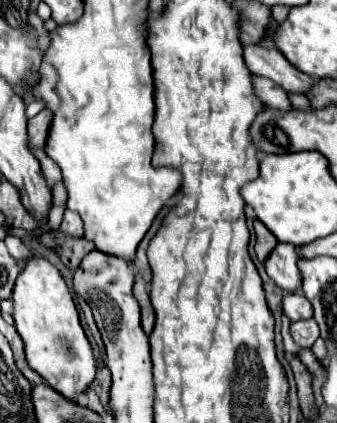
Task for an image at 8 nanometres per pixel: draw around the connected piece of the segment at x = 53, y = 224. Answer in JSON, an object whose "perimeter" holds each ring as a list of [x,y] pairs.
{"perimeter":[[[66,205],[52,207],[49,213],[50,221],[48,223],[48,229],[52,230],[59,229],[65,210],[66,210]]]}

